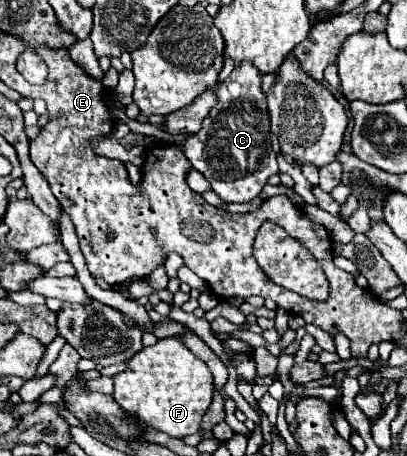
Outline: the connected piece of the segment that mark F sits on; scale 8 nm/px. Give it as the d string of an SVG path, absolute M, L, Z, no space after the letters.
M175 337L161 339L155 345L141 349L113 381L113 397L131 417L177 439L197 433L201 419L211 405L213 375L209 367Z

